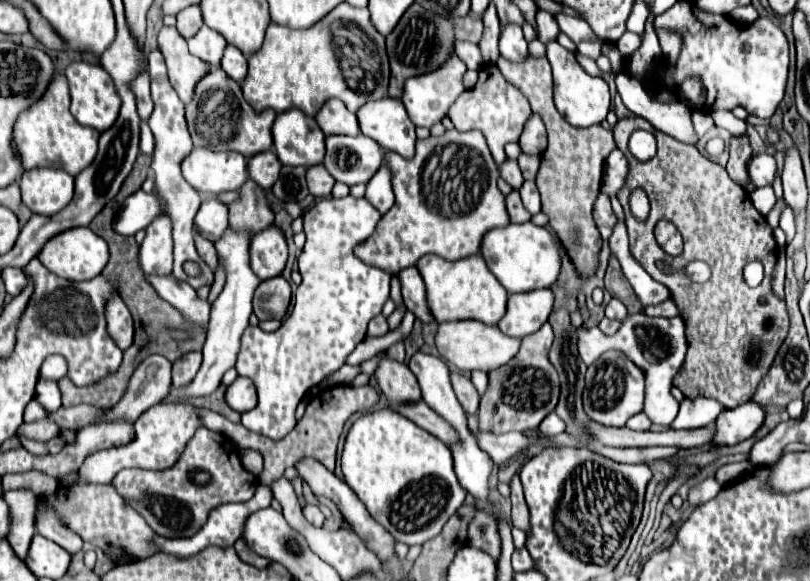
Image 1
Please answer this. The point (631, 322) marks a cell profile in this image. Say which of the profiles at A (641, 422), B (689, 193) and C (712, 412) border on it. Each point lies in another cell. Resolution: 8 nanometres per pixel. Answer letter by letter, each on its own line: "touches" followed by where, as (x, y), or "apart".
A: touches (649, 418)
B: touches (686, 350)
C: touches (676, 415)

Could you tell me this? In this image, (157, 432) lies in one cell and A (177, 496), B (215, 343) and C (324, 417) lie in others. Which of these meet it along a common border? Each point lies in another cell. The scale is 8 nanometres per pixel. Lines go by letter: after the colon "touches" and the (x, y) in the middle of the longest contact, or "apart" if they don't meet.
A: touches (159, 469)
B: touches (175, 403)
C: touches (201, 418)

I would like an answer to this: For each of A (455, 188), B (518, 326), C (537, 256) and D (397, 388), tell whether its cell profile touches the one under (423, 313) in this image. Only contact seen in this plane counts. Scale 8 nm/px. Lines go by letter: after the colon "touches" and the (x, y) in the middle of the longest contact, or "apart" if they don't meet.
A: touches (406, 267)
B: apart
C: apart
D: apart

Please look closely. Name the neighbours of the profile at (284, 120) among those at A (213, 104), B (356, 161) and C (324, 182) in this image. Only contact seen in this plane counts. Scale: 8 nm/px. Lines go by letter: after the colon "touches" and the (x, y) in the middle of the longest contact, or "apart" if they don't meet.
A: touches (271, 131)
B: touches (325, 149)
C: touches (314, 165)

